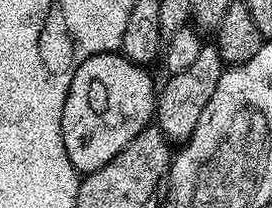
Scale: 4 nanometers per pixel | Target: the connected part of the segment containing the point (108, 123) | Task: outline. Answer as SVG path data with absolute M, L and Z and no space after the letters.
M119 52L87 56L80 62L69 84L69 96L65 96L61 116L63 152L70 169L72 166L79 170L80 175L100 170L131 143L133 136L152 125L157 82L155 86L147 73L144 67L124 58Z

